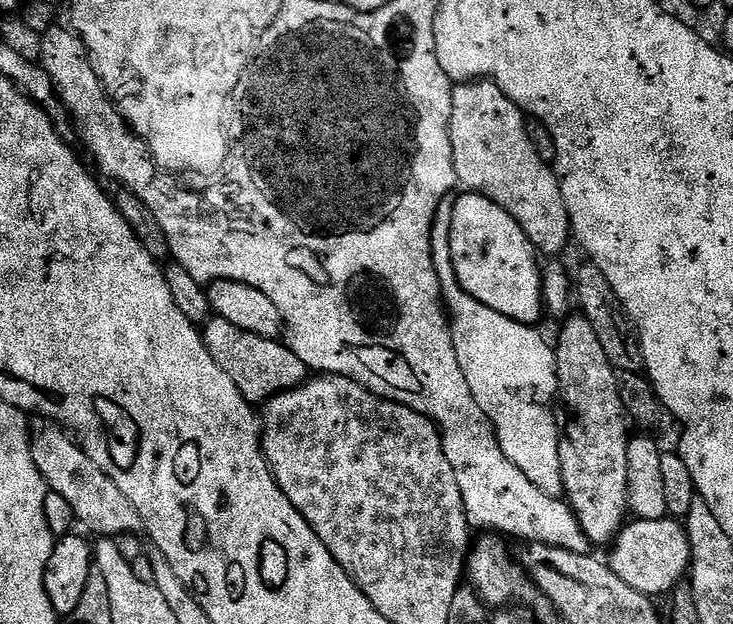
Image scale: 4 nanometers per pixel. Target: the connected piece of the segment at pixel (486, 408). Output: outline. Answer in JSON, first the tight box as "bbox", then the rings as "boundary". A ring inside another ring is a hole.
{"bbox":[432,190,563,498],"boundary":[[[467,190],[446,194],[432,223],[434,270],[440,279],[440,293],[444,295],[450,317],[458,366],[462,366],[462,374],[478,406],[496,429],[506,458],[510,458],[514,466],[518,466],[518,470],[538,486],[538,490],[557,498],[563,497],[562,431],[548,409],[552,395],[557,395],[560,386],[553,345],[549,341],[547,344],[533,325],[514,322],[514,318],[498,314],[498,310],[490,310],[490,306],[482,306],[480,296],[464,288],[464,280],[460,280],[460,272],[456,272],[456,256],[450,255],[450,228],[456,228],[456,208],[460,208],[460,200],[468,200]]]}

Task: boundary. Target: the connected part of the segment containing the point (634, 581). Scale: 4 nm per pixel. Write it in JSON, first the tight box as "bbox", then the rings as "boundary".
{"bbox":[606,518,692,598],"boundary":[[[665,518],[662,520],[638,520],[633,519],[625,523],[620,529],[616,539],[610,545],[612,557],[607,557],[606,563],[626,582],[626,586],[634,586],[642,594],[659,598],[660,595],[671,593],[677,584],[681,583],[689,575],[692,563],[692,550],[688,541],[688,529],[679,519]]]}

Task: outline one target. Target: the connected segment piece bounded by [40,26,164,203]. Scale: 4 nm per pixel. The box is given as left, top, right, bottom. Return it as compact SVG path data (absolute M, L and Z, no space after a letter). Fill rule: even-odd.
M60 27L49 28L41 37L40 64L50 76L57 99L64 105L69 117L74 118L81 140L95 157L101 172L99 175L120 183L123 189L132 192L144 203L160 197L164 185L158 181L158 166L144 140L122 119L116 105L109 99L79 37L73 31Z

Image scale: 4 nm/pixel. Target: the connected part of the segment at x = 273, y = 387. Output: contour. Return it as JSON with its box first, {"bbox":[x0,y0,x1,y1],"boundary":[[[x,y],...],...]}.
{"bbox":[202,315,310,406],"boundary":[[[213,315],[208,323],[203,325],[202,335],[206,350],[210,350],[210,358],[218,362],[218,366],[238,386],[242,398],[253,406],[263,405],[278,395],[288,392],[309,379],[310,369],[290,350],[287,343],[279,339],[262,338],[258,334],[250,334],[246,330],[238,330],[226,318]]]}

